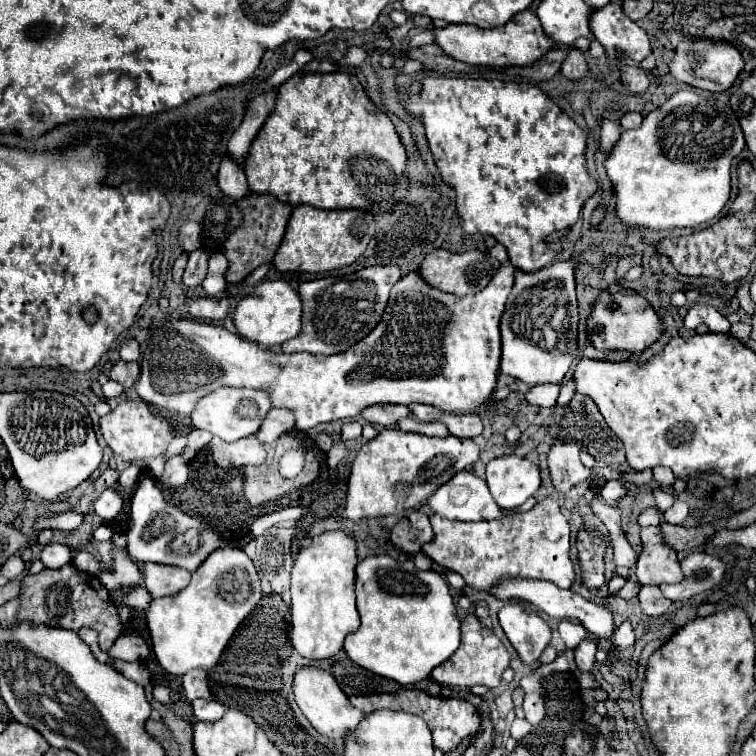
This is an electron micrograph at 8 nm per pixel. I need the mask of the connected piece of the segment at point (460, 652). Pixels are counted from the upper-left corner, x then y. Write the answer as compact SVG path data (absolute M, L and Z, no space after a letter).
M468 614L462 620L462 644L456 650L456 654L452 654L452 658L440 666L436 666L436 670L432 670L432 680L440 682L440 684L448 684L448 686L462 686L462 688L472 688L476 684L488 686L488 688L498 688L502 682L502 674L504 670L510 666L510 654L504 648L504 644L498 640L498 636L488 630L474 614Z

